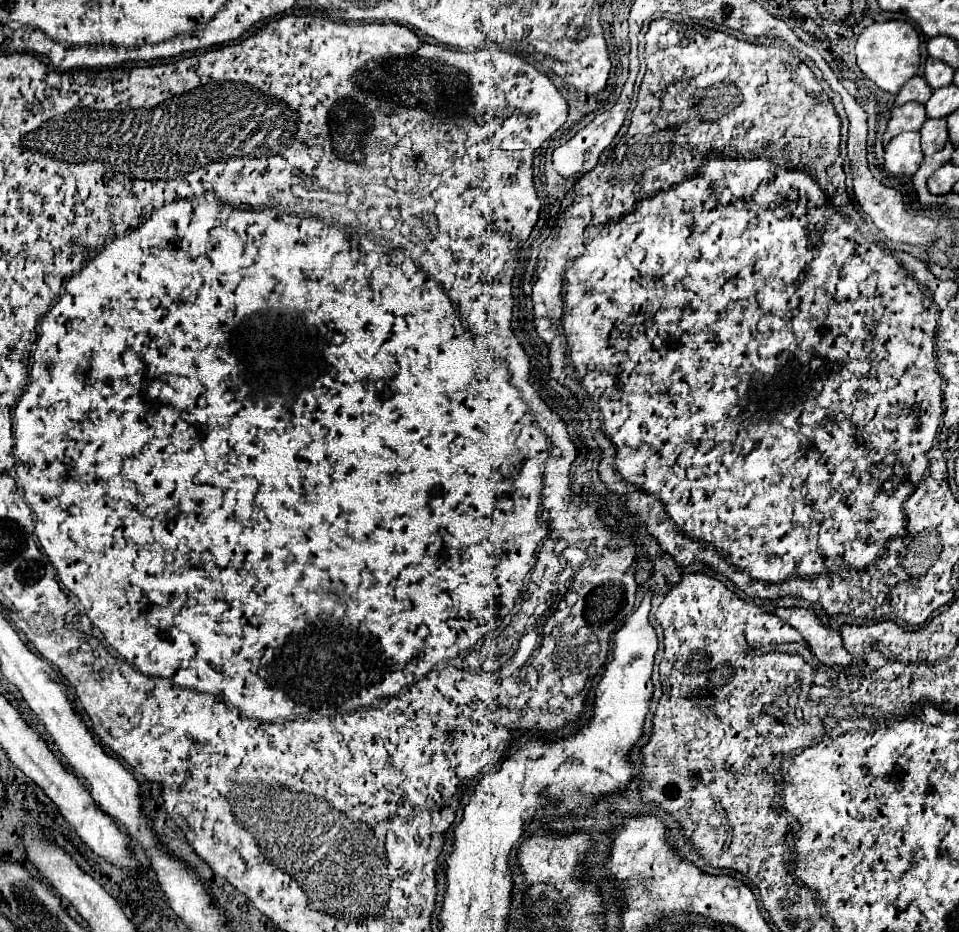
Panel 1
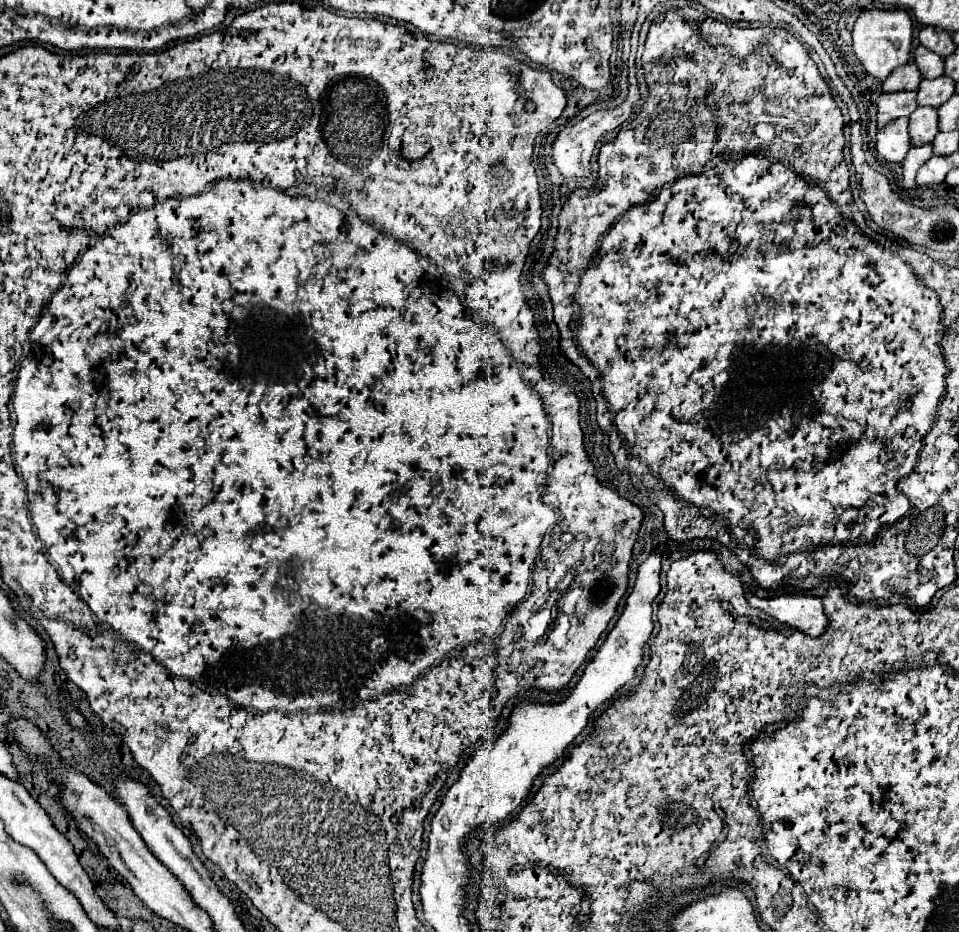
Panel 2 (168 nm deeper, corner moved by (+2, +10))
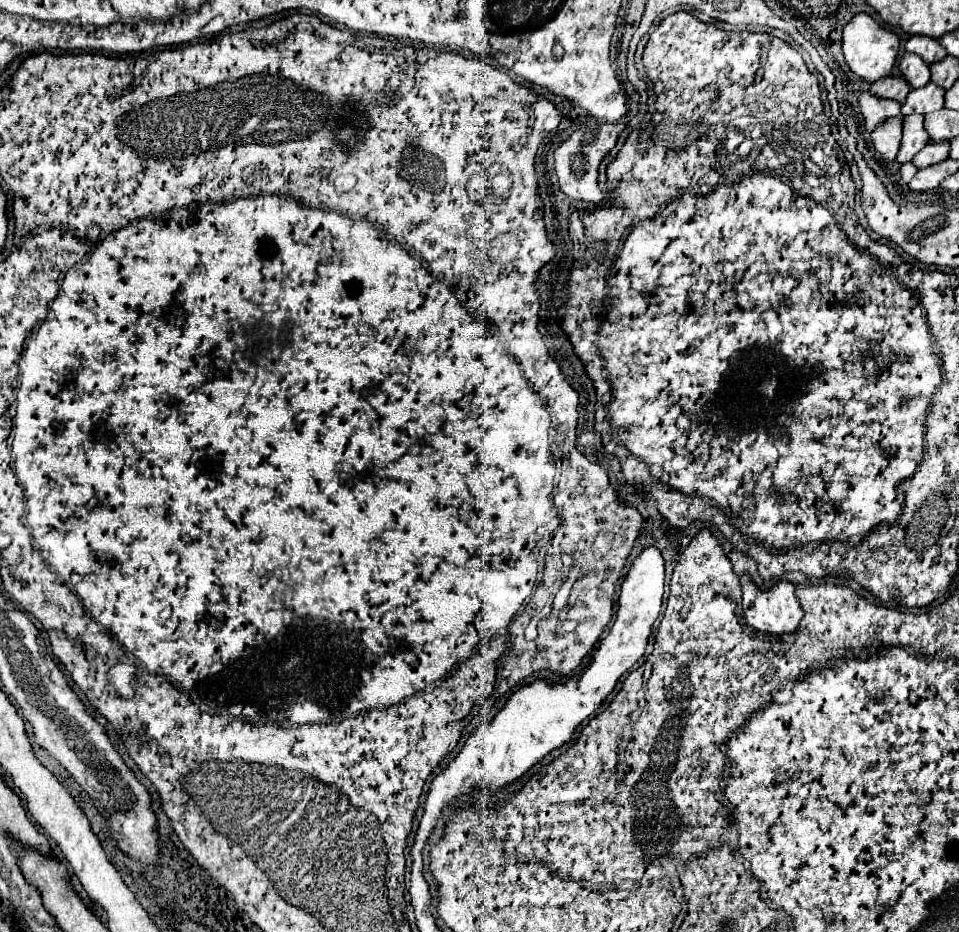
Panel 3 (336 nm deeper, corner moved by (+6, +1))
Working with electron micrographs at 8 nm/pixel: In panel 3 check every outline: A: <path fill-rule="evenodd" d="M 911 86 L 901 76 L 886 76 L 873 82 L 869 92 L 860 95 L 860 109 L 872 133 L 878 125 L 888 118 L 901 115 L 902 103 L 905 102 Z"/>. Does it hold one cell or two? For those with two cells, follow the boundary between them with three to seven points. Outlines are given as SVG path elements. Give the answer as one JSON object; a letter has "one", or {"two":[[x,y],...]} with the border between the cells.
{"A":{"two":[[869,92],[885,98],[901,103]]}}

